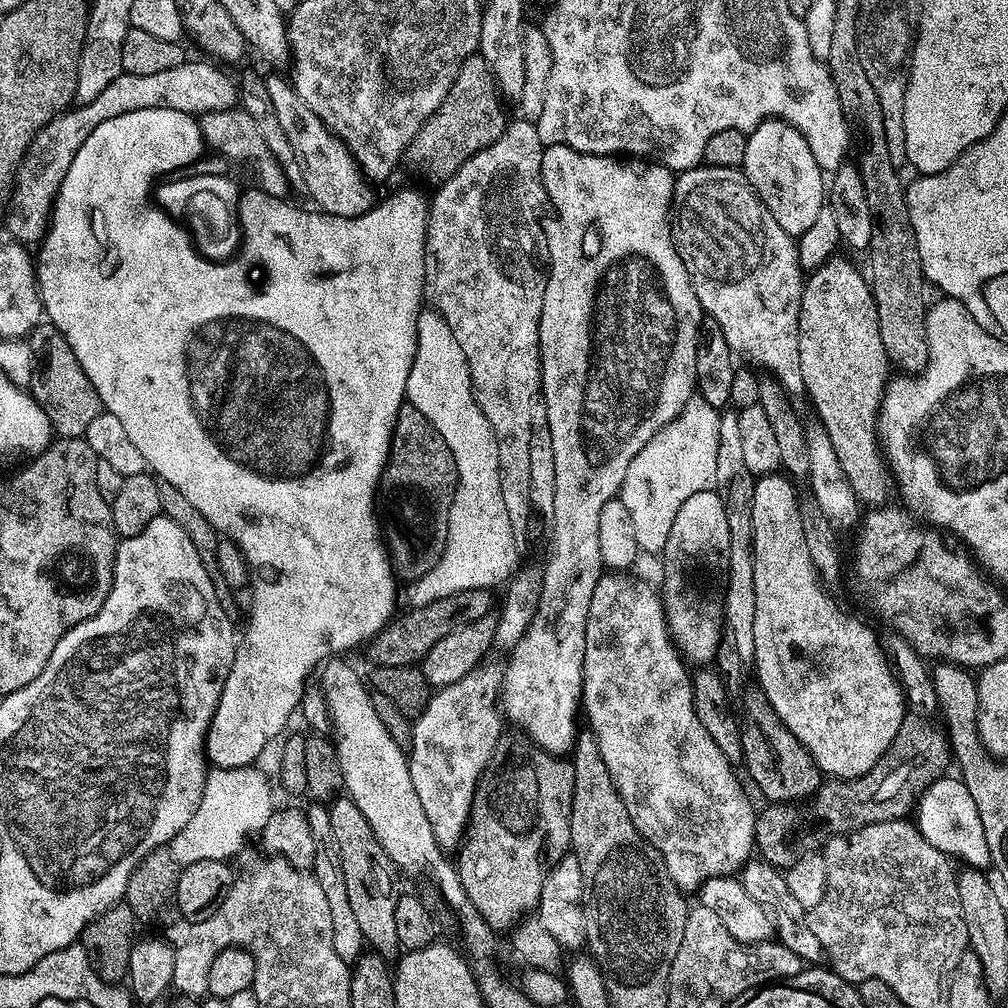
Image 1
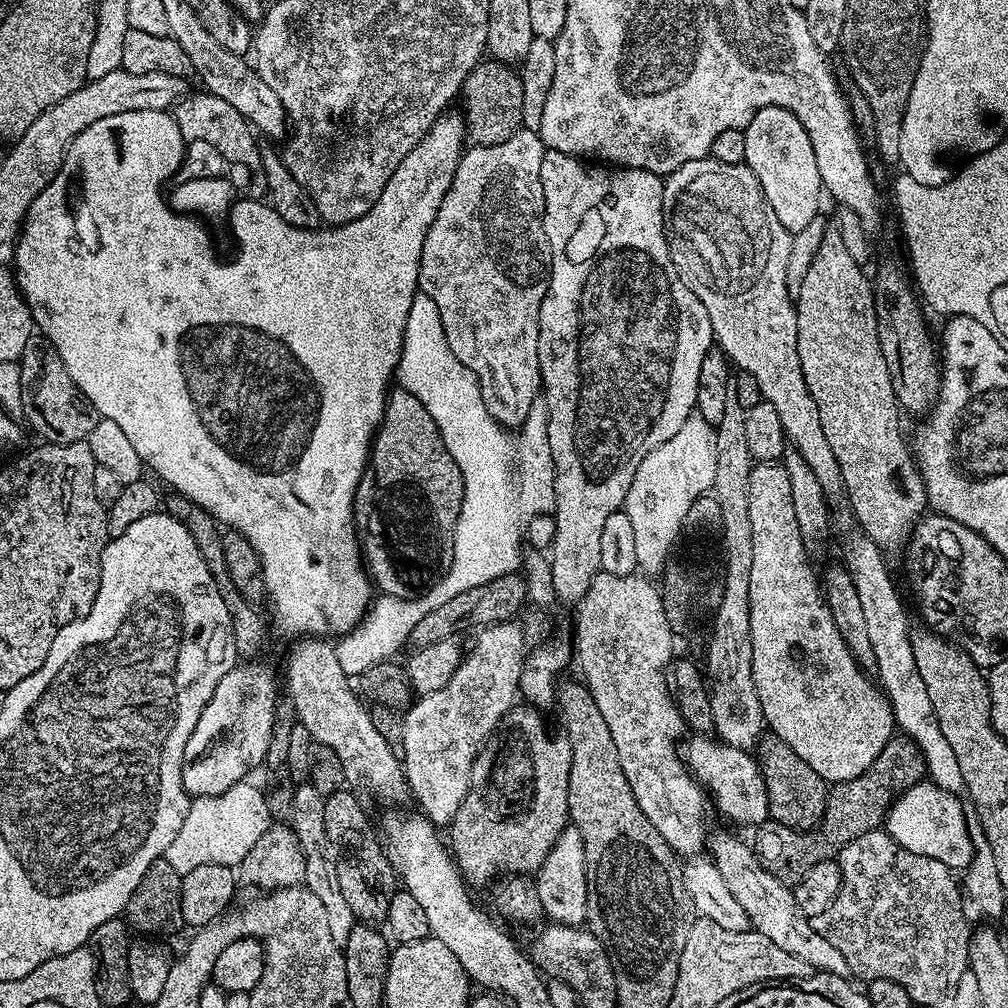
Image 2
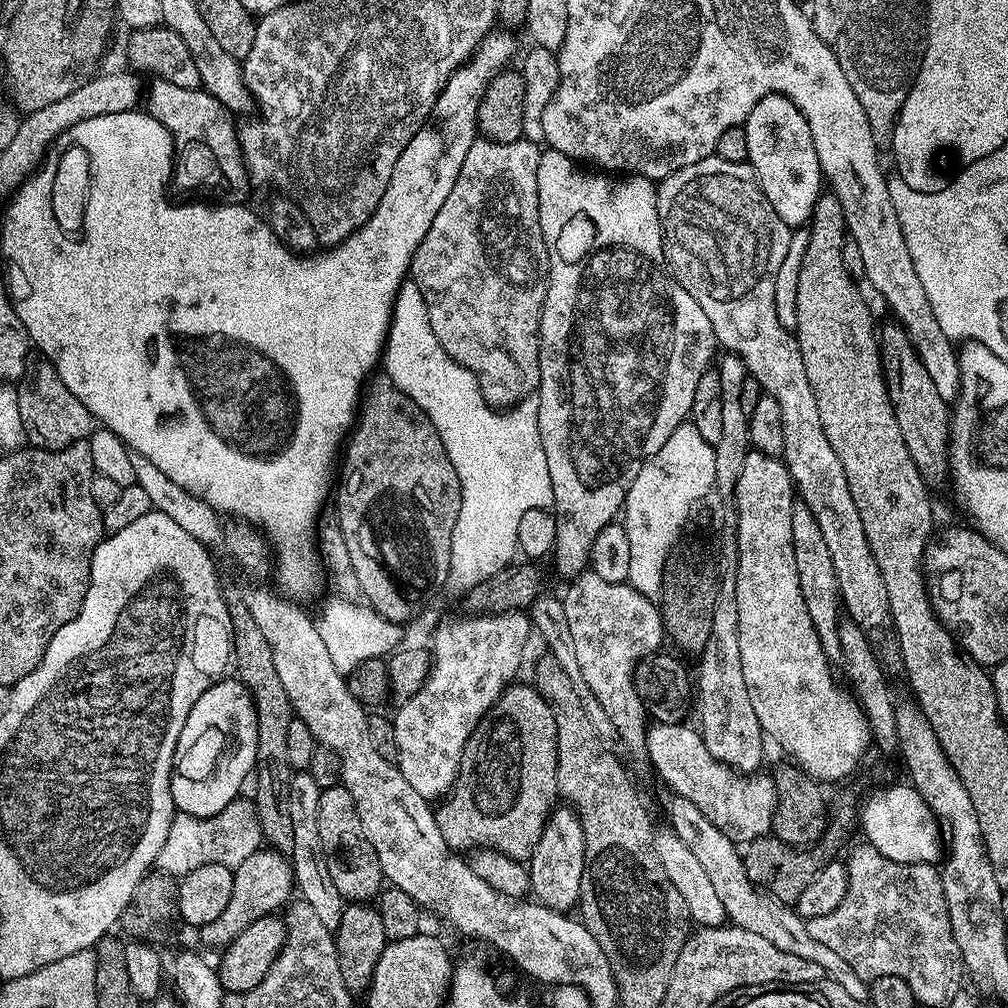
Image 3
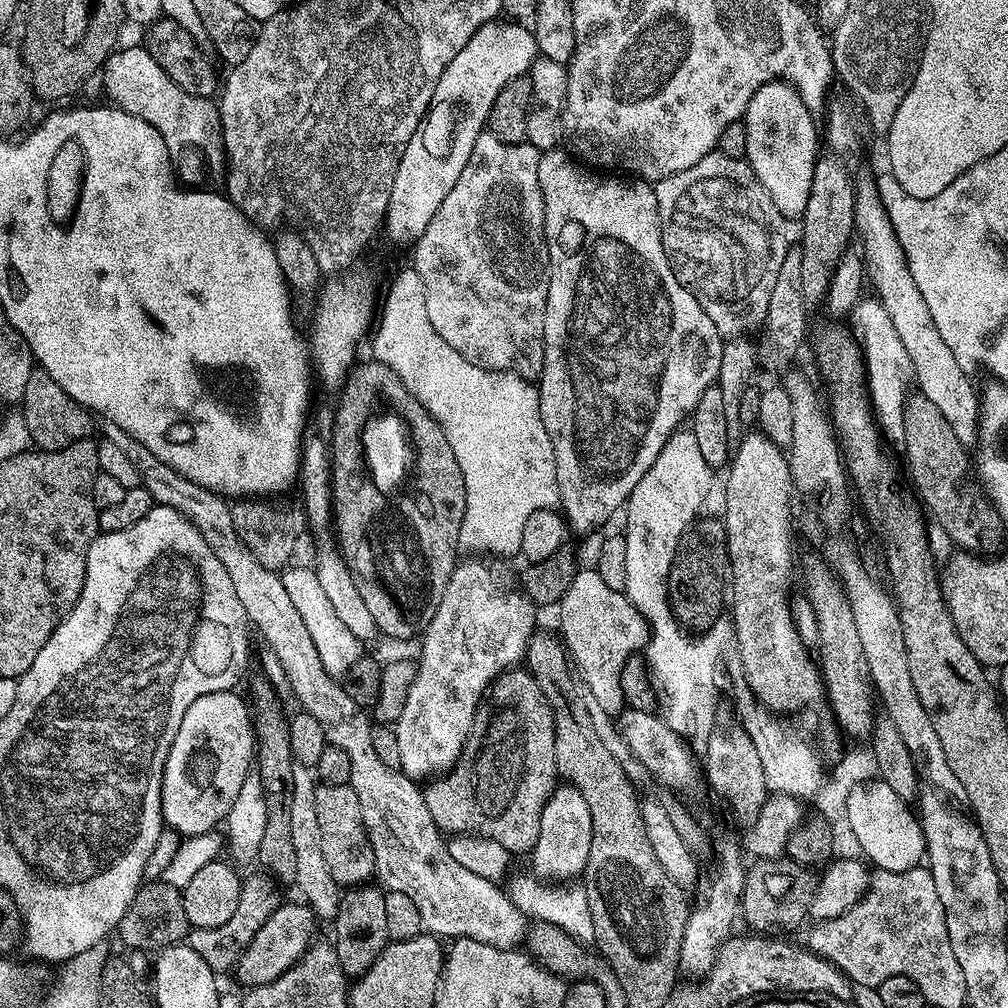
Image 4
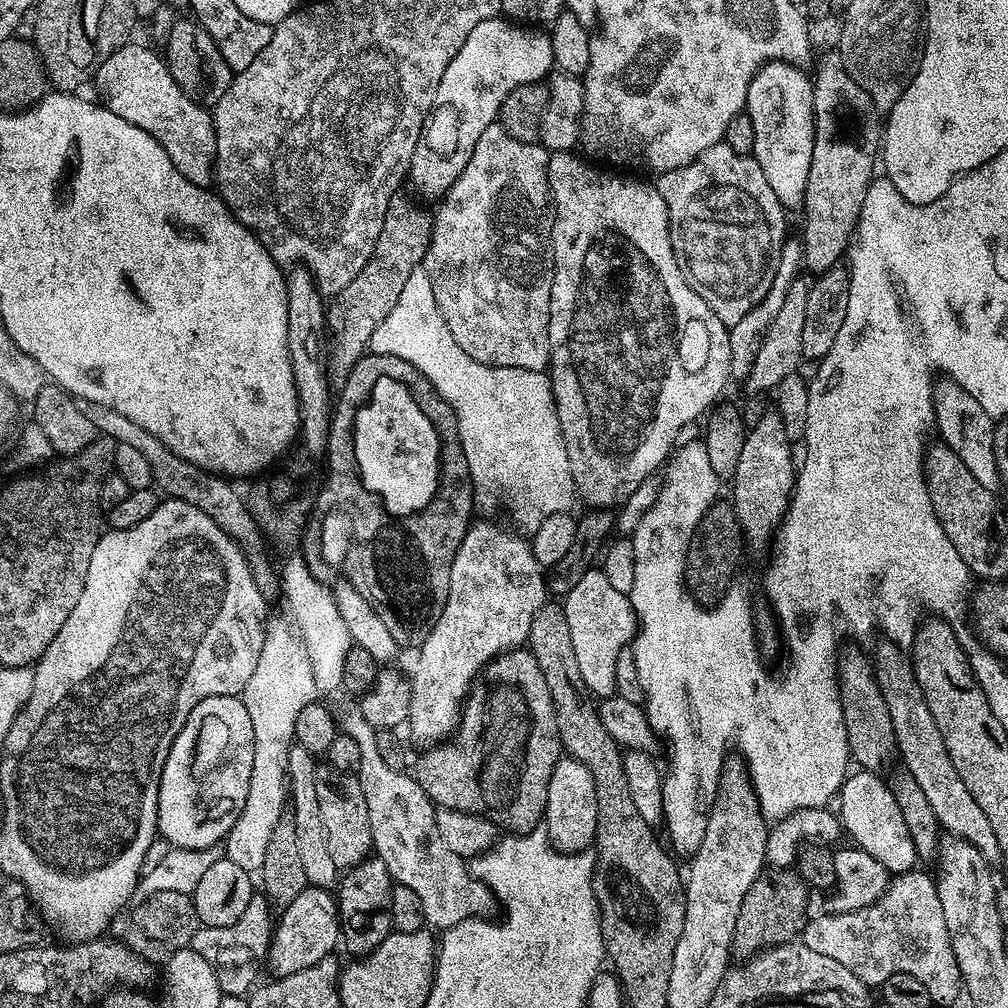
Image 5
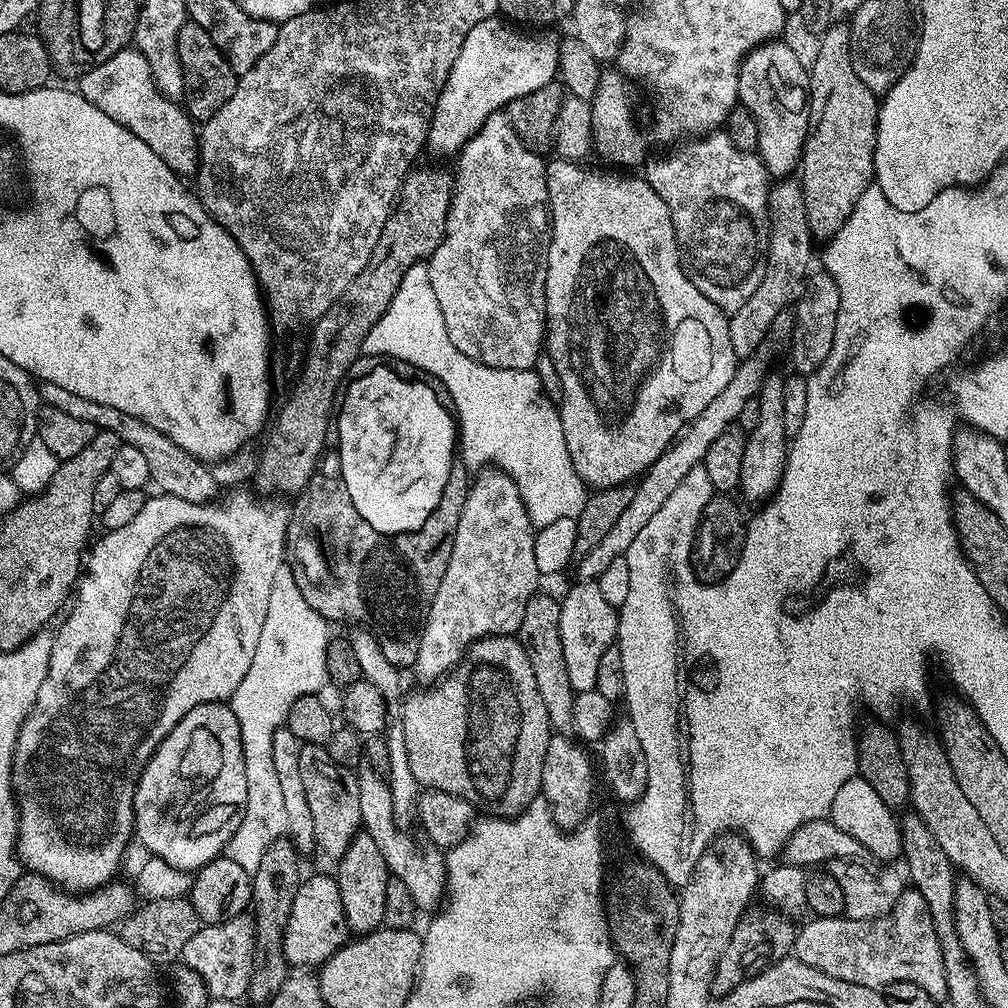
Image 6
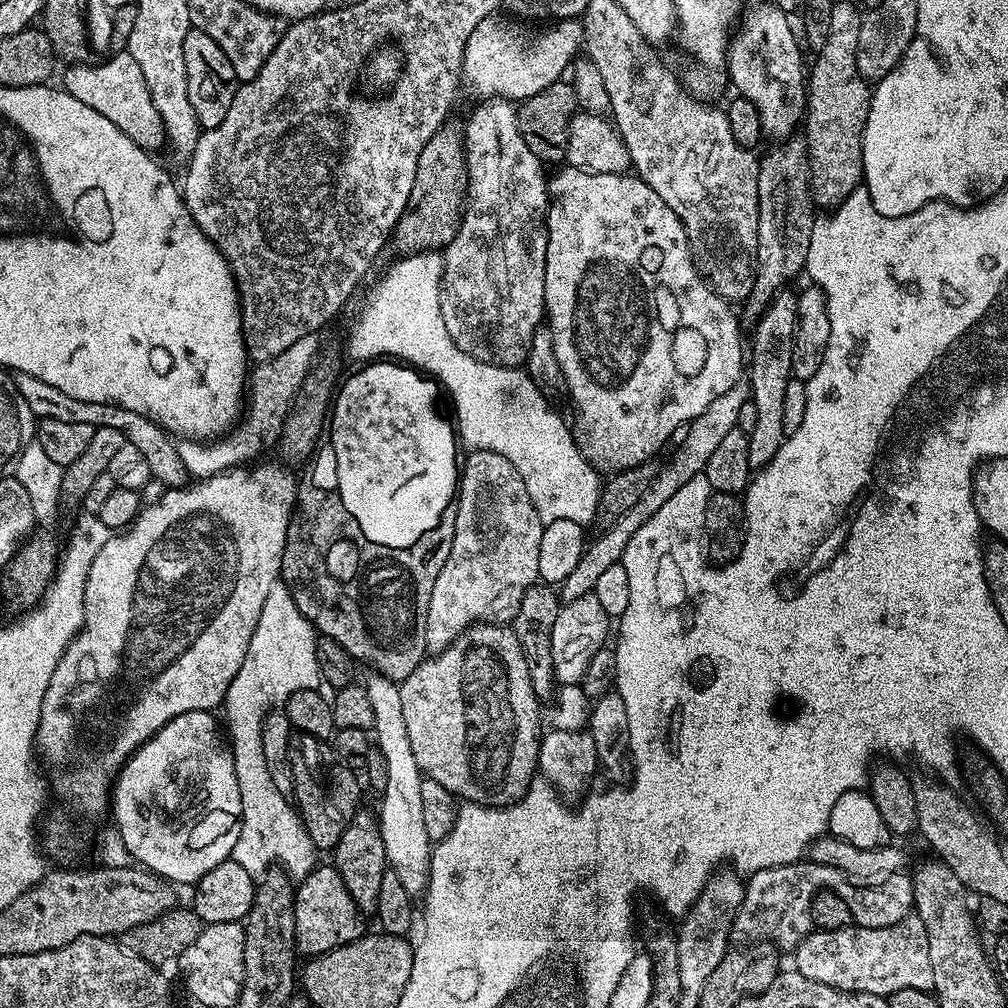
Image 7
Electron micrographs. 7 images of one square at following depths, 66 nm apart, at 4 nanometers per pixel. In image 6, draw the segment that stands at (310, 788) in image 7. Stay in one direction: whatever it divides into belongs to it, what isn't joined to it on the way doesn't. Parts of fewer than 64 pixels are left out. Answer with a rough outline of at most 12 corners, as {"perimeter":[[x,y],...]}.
{"perimeter":[[322,744],[298,770],[317,849],[339,861],[361,831],[360,781]]}

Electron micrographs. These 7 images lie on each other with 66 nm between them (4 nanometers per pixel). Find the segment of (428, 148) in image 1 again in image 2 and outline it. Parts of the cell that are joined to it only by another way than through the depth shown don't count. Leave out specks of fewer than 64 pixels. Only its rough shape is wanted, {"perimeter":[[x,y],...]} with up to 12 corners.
{"perimeter":[[481,59],[464,80],[473,145],[506,142],[522,127],[519,71]]}

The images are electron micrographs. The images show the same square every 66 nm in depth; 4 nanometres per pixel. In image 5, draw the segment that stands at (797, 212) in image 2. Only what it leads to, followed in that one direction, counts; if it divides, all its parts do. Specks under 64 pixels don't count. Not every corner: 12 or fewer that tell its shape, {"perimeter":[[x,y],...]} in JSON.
{"perimeter":[[763,64],[744,103],[751,156],[788,210],[804,203],[812,82]]}

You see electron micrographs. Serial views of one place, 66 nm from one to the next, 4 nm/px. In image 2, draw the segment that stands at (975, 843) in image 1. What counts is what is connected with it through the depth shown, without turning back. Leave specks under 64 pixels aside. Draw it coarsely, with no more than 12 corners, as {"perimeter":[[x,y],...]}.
{"perimeter":[[931,782],[895,797],[889,836],[953,870],[972,861],[961,797]]}

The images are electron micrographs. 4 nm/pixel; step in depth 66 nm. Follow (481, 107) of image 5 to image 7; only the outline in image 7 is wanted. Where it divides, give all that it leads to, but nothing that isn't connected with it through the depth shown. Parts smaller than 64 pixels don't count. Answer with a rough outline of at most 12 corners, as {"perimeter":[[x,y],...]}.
{"perimeter":[[504,14],[474,26],[462,80],[519,102],[577,59],[576,18],[533,26]]}

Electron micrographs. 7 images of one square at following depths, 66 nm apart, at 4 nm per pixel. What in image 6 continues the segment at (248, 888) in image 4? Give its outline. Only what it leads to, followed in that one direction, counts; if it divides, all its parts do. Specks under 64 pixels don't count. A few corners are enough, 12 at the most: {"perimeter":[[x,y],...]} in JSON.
{"perimeter":[[251,915],[204,924],[183,963],[214,1000],[243,1001],[254,964]]}

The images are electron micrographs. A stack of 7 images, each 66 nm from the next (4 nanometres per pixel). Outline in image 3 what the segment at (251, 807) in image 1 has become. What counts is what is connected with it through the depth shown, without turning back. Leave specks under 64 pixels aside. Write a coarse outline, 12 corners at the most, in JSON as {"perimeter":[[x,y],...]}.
{"perimeter":[[235,800],[216,816],[173,817],[155,867],[235,870],[261,844],[255,813]]}

